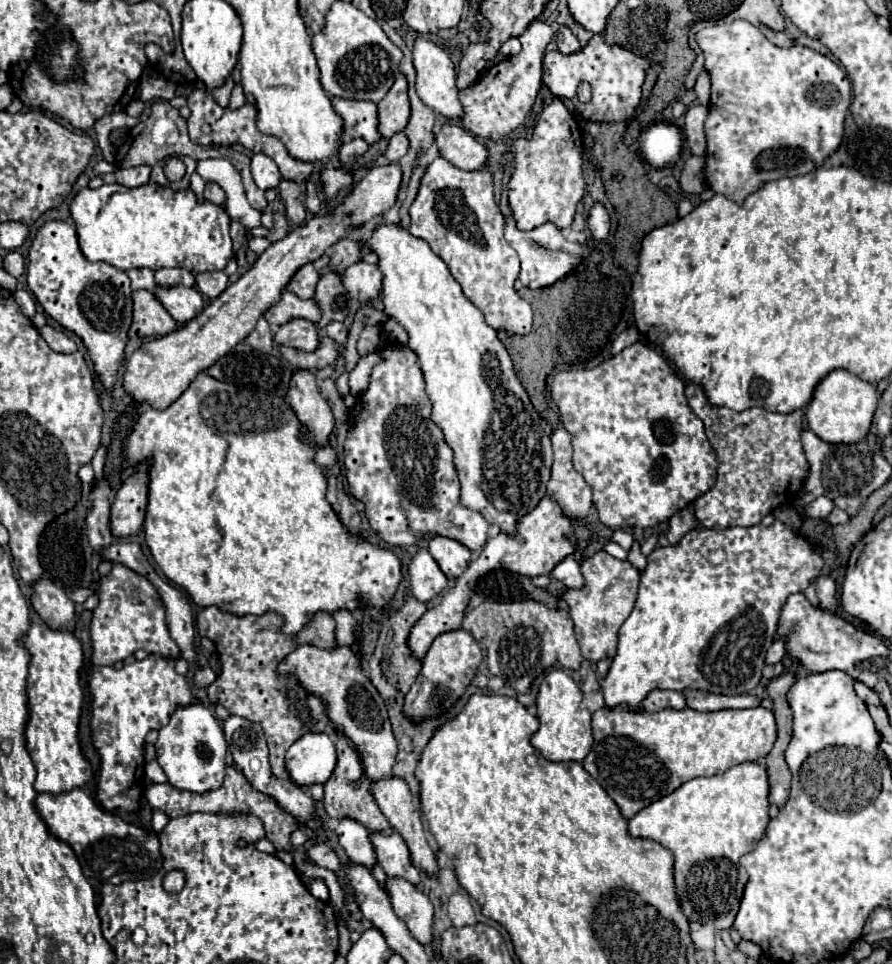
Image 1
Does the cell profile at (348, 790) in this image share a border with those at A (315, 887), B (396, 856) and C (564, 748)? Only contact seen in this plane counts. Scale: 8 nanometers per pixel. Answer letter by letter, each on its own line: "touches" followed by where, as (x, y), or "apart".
A: apart
B: touches (381, 832)
C: apart

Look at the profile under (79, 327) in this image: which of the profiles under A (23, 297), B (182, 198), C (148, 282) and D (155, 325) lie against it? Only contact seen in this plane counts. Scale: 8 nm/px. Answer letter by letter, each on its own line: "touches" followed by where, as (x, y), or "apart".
A: touches (33, 297)
B: touches (86, 257)
C: touches (129, 280)
D: touches (131, 314)

